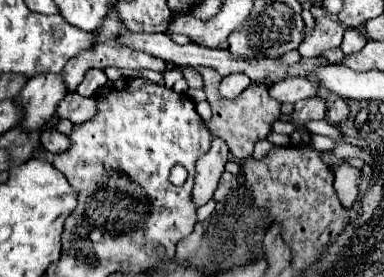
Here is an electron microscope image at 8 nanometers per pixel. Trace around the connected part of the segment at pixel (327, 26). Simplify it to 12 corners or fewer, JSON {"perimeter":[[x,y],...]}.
{"perimeter":[[330,16],[316,18],[298,52],[318,58],[340,46],[344,28]]}

